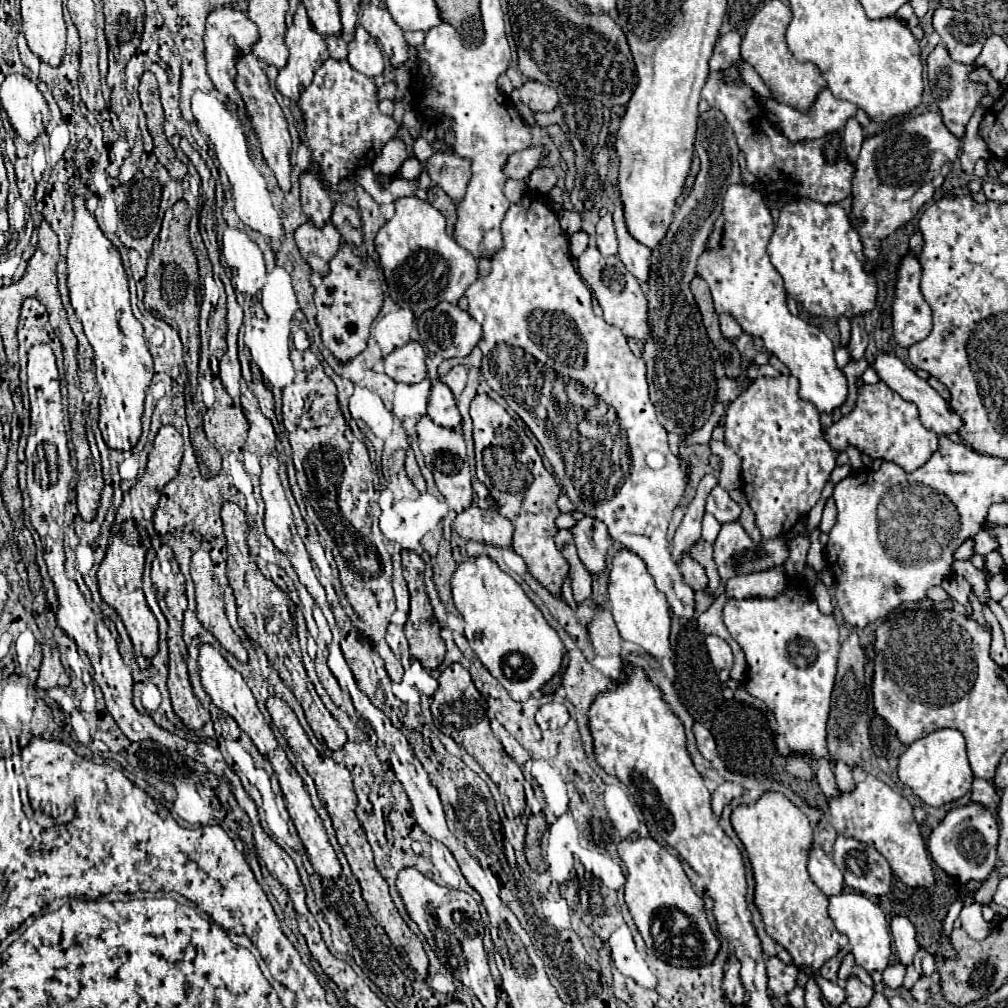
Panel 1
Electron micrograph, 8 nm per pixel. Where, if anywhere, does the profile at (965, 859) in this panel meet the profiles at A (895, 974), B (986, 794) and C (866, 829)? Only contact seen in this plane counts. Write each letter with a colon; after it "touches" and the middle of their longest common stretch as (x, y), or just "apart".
A: apart
B: touches (986, 809)
C: touches (929, 853)

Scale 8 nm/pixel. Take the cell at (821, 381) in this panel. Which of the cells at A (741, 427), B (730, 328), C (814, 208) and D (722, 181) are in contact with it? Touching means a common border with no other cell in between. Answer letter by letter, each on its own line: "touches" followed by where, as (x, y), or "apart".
A: touches (800, 396)
B: touches (734, 318)
C: touches (772, 262)
D: touches (714, 222)

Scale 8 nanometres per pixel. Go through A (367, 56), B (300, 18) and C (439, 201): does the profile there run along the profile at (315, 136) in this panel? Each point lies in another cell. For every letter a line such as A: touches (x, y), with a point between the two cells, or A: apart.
A: touches (360, 71)
B: touches (312, 79)
C: apart

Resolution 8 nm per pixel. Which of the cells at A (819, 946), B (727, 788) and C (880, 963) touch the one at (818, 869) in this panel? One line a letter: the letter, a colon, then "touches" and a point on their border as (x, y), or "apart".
A: touches (810, 874)
B: apart
C: touches (837, 894)

